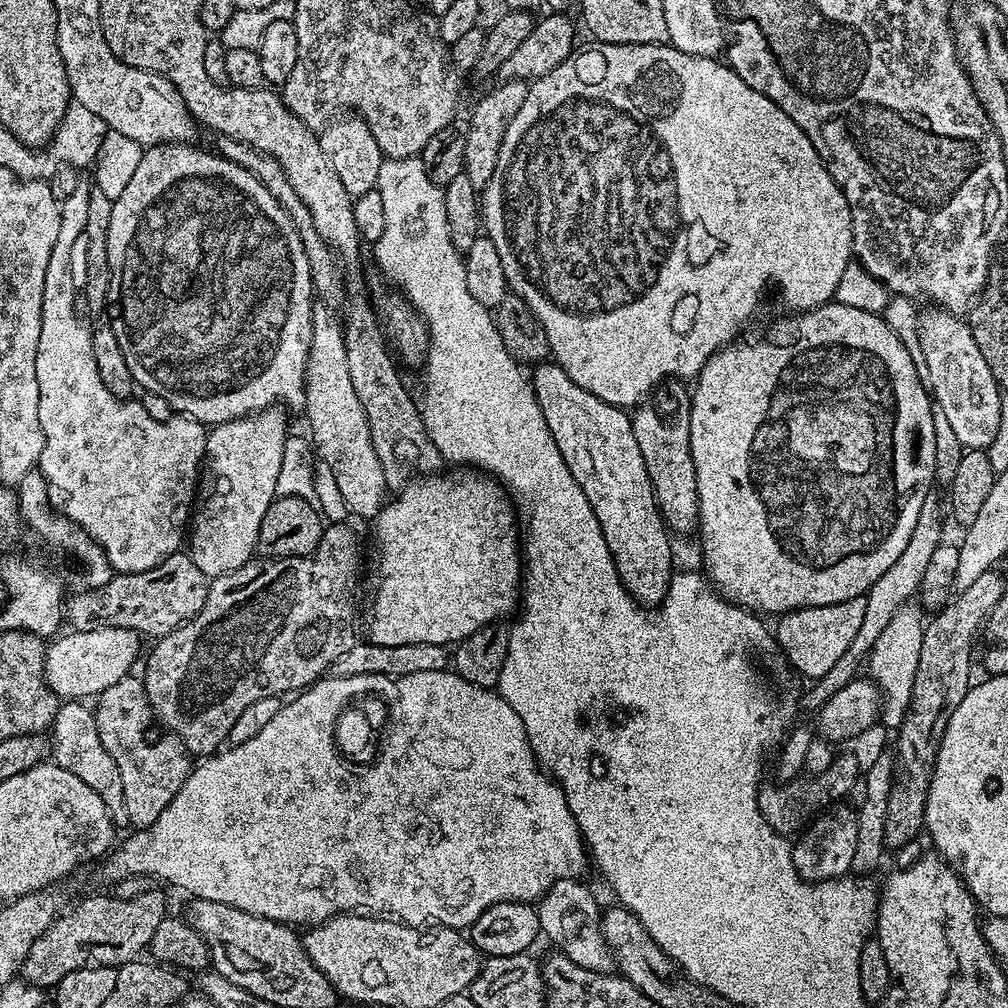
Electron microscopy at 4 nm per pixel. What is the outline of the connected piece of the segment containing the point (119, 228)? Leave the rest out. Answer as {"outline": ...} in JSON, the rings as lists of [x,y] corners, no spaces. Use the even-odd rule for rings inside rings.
{"outline":[[[156,142],[156,143],[160,143],[160,144],[156,144],[156,145],[154,145],[154,146],[153,146],[153,148],[149,148],[149,146],[148,146],[148,147],[145,147],[145,148],[144,148],[144,149],[143,149],[143,152],[142,152],[142,154],[141,154],[141,161],[140,161],[140,162],[138,162],[138,166],[137,166],[137,169],[136,169],[136,170],[135,170],[135,171],[134,171],[134,174],[133,174],[133,175],[131,175],[131,179],[130,179],[130,182],[129,182],[129,183],[127,183],[127,185],[126,185],[126,190],[124,190],[124,191],[123,191],[123,192],[122,192],[122,194],[121,194],[121,195],[119,195],[119,197],[118,197],[118,199],[116,199],[116,200],[114,200],[114,201],[112,201],[112,209],[111,209],[111,210],[110,210],[110,230],[109,230],[109,231],[108,231],[108,241],[107,241],[107,242],[106,242],[106,250],[107,250],[107,251],[108,251],[108,257],[109,257],[109,258],[110,258],[110,290],[109,290],[109,291],[108,291],[108,298],[107,298],[107,304],[106,304],[106,309],[107,309],[107,308],[108,308],[108,316],[109,316],[109,318],[110,318],[110,319],[112,319],[112,332],[113,332],[113,334],[114,334],[114,335],[116,335],[116,344],[117,344],[117,346],[118,346],[118,347],[120,347],[120,352],[121,352],[121,354],[122,354],[122,355],[124,355],[124,364],[125,364],[125,366],[126,366],[126,367],[128,367],[128,370],[126,370],[126,372],[127,372],[127,375],[128,375],[128,376],[129,376],[129,377],[132,377],[132,378],[134,378],[134,379],[137,379],[137,380],[138,380],[138,382],[139,382],[139,383],[140,383],[140,387],[141,387],[141,389],[143,389],[143,391],[144,391],[144,392],[145,392],[145,393],[148,393],[148,392],[151,392],[151,393],[152,393],[152,394],[156,394],[156,393],[159,393],[159,392],[161,392],[161,393],[164,393],[164,394],[166,394],[166,397],[168,397],[168,400],[169,400],[169,402],[170,402],[170,403],[172,403],[172,404],[173,404],[173,406],[174,406],[174,407],[176,407],[176,408],[173,408],[173,409],[175,409],[175,411],[176,411],[176,412],[177,412],[177,413],[180,413],[180,414],[183,414],[183,415],[186,415],[186,416],[190,416],[190,417],[192,417],[192,419],[193,419],[193,420],[199,420],[199,421],[200,421],[200,423],[201,423],[201,424],[203,424],[203,425],[205,425],[205,426],[215,426],[215,425],[218,425],[218,424],[225,424],[225,423],[226,423],[226,422],[230,422],[230,421],[231,421],[231,420],[237,420],[237,419],[238,419],[238,418],[239,418],[239,417],[240,417],[240,416],[251,416],[251,415],[252,415],[252,413],[253,413],[253,412],[259,412],[259,411],[261,411],[261,410],[263,410],[263,409],[265,409],[265,408],[267,408],[267,407],[269,407],[269,406],[272,406],[272,405],[275,405],[275,404],[276,404],[276,403],[277,403],[277,401],[276,401],[276,399],[278,399],[278,398],[279,398],[279,396],[281,396],[281,398],[282,398],[282,399],[284,399],[284,400],[289,400],[289,402],[290,402],[290,403],[292,403],[292,404],[296,404],[296,405],[299,405],[299,404],[300,404],[300,403],[301,403],[301,401],[303,401],[303,399],[304,399],[304,366],[298,366],[298,370],[296,370],[296,372],[294,372],[294,374],[284,374],[284,378],[280,378],[280,376],[282,376],[282,374],[280,374],[280,370],[278,370],[278,374],[274,374],[274,376],[276,376],[276,378],[260,378],[260,376],[264,376],[264,372],[268,372],[268,368],[272,368],[272,360],[276,360],[276,352],[280,352],[280,340],[284,340],[284,332],[300,332],[300,324],[304,324],[304,316],[296,316],[296,312],[292,312],[292,292],[296,292],[296,260],[292,260],[292,244],[288,244],[288,228],[284,228],[284,224],[288,224],[288,223],[290,223],[290,222],[291,222],[291,219],[290,219],[290,217],[289,217],[289,216],[288,216],[288,217],[286,217],[286,219],[285,219],[285,220],[272,220],[272,216],[268,216],[268,212],[264,212],[264,204],[260,204],[260,199],[258,199],[258,196],[252,196],[252,192],[244,192],[244,188],[240,188],[240,184],[232,184],[232,180],[228,180],[228,176],[204,176],[204,172],[202,172],[202,168],[206,168],[206,166],[202,166],[202,164],[200,164],[200,162],[202,162],[202,154],[201,154],[201,155],[200,155],[200,156],[196,156],[196,154],[182,154],[182,152],[189,152],[189,151],[190,151],[190,149],[192,149],[192,147],[193,147],[193,145],[192,145],[192,144],[191,144],[191,143],[188,143],[188,142],[176,142],[176,143],[175,143],[175,144],[162,144],[162,143],[166,143],[166,142]],[[150,370],[153,370],[153,371],[155,371],[155,372],[157,372],[157,376],[158,376],[158,377],[159,377],[159,378],[160,378],[160,380],[162,380],[162,381],[163,381],[163,384],[165,384],[165,386],[164,386],[164,387],[163,387],[163,388],[162,388],[162,389],[161,389],[161,391],[160,391],[160,390],[159,390],[159,388],[158,388],[158,382],[150,382]]]}

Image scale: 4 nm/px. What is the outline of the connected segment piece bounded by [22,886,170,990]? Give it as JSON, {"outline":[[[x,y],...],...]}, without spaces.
{"outline":[[[152,886],[144,894],[125,900],[115,894],[88,896],[73,912],[65,911],[30,948],[22,969],[23,979],[41,990],[52,990],[74,970],[117,969],[137,959],[143,953],[140,951],[151,945],[154,930],[170,912],[167,898],[157,888]]]}

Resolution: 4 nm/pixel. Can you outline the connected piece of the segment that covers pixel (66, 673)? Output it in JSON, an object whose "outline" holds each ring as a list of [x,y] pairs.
{"outline":[[[99,628],[85,632],[75,630],[66,632],[57,635],[47,645],[44,657],[44,678],[48,681],[48,687],[61,698],[99,697],[101,692],[114,686],[114,682],[129,675],[135,669],[132,667],[135,666],[136,659],[138,659],[137,664],[141,659],[141,633],[129,628]]]}

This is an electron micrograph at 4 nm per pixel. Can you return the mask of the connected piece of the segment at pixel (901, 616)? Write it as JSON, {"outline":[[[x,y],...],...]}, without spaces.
{"outline":[[[919,603],[903,604],[898,614],[890,618],[886,630],[882,630],[878,642],[872,647],[870,676],[882,693],[882,724],[892,730],[899,729],[912,701],[914,676],[918,671],[918,654],[922,654],[922,634],[926,623],[926,616],[923,614],[925,615]]]}

